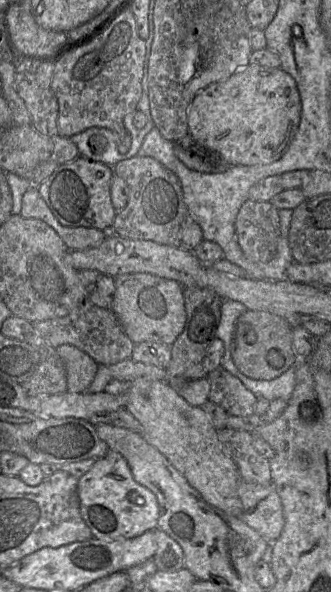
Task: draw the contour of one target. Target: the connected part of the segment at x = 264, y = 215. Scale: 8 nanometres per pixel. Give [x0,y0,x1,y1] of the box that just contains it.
[235,199,280,263]

